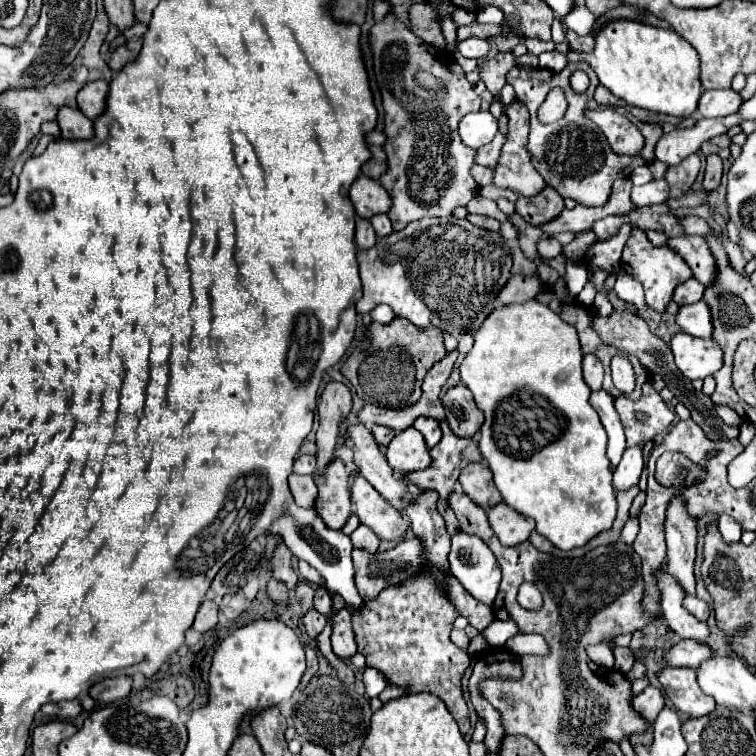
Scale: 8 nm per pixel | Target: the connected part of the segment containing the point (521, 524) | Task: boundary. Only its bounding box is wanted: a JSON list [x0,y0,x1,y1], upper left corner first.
[487,503,535,547]

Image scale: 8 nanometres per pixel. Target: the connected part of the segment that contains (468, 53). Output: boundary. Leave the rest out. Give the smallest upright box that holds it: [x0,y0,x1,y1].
[457,37,489,59]

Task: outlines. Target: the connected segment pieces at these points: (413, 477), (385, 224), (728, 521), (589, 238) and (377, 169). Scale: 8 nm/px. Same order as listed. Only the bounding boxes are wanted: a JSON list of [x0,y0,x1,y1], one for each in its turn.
[[405,421,481,501],[371,213,393,237],[719,517,741,543],[563,229,595,261],[361,145,387,179]]

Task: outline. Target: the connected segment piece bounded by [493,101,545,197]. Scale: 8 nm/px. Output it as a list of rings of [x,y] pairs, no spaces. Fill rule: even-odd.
[[[513,101],[513,103],[505,105],[505,113],[509,117],[509,121],[507,121],[507,143],[503,147],[503,153],[501,153],[501,161],[493,169],[493,185],[503,187],[503,189],[511,189],[511,191],[515,191],[517,195],[523,195],[523,197],[535,197],[545,187],[545,181],[535,171],[535,167],[531,165],[531,157],[527,153],[529,111],[521,101]]]

